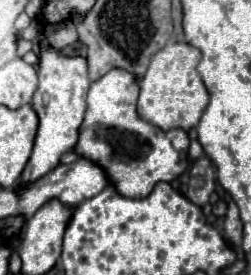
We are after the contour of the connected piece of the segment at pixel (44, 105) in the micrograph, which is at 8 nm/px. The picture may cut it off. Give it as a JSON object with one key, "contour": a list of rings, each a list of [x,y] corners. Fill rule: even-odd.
{"contour":[[[38,36],[34,40],[32,50],[38,56],[38,76],[40,76],[40,86],[34,94],[32,106],[40,118],[40,126],[34,140],[32,156],[28,160],[28,166],[22,172],[22,184],[34,182],[36,178],[56,168],[60,162],[60,156],[74,148],[78,140],[78,126],[82,124],[84,110],[86,110],[86,94],[90,88],[86,58],[62,54],[58,48],[50,46],[46,36]]]}

